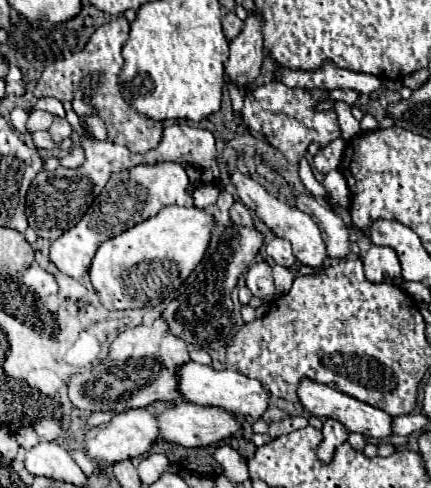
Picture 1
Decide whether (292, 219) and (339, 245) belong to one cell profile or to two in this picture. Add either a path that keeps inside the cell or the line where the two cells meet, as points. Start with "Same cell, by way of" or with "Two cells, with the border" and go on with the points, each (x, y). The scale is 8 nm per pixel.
Two cells, with the border (295, 207), (301, 212), (308, 214), (319, 226), (321, 236), (326, 244), (327, 257)

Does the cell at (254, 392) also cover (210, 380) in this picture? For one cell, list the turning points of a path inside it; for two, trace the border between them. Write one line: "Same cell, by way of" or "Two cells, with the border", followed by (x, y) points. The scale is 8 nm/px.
Same cell, by way of (234, 387)

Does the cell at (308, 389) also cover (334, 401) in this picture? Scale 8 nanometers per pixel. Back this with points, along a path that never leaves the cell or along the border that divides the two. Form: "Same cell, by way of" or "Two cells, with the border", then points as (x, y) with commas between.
Same cell, by way of (321, 395)

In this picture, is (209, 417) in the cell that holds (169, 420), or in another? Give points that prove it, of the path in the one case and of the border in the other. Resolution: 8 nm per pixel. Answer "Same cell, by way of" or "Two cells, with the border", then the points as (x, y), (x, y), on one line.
Same cell, by way of (189, 414)

